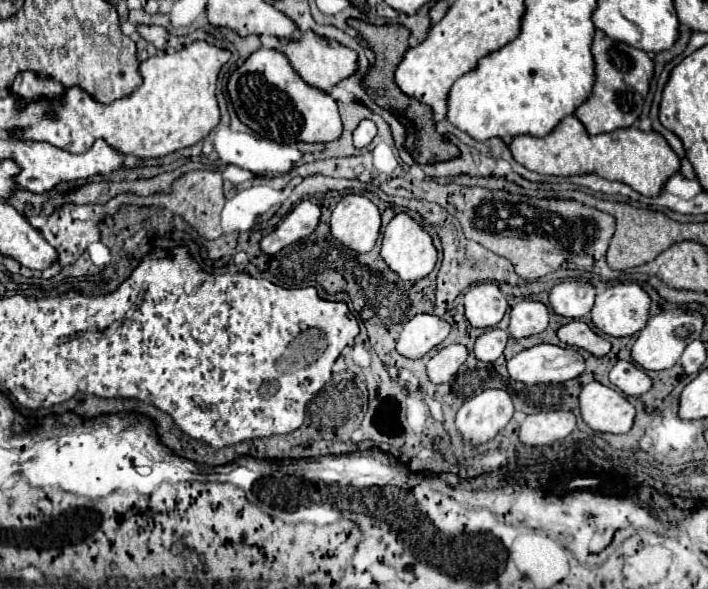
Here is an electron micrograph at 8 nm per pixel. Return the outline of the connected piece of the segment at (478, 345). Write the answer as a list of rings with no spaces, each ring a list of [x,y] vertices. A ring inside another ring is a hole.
[[[489,329],[485,331],[477,341],[475,341],[475,347],[473,347],[473,353],[479,361],[495,361],[497,357],[501,357],[505,345],[509,341],[509,335],[507,331],[503,329]]]

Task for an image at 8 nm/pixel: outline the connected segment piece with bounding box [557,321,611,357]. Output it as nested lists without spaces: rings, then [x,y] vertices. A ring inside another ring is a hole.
[[[571,321],[571,323],[563,325],[557,331],[557,337],[565,345],[583,349],[583,351],[591,353],[593,357],[603,357],[611,351],[611,343],[603,335],[597,335],[595,331],[591,331],[591,327],[585,325],[583,321]]]

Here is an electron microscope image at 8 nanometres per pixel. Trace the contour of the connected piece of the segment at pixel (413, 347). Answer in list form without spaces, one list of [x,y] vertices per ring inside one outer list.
[[[415,315],[403,325],[395,349],[407,359],[421,359],[449,335],[449,329],[449,323],[435,315]]]

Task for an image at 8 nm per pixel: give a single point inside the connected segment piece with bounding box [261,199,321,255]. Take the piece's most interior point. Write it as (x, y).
(302, 221)

